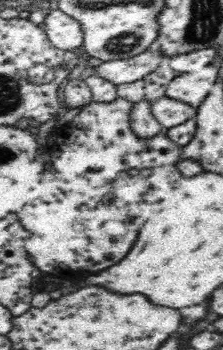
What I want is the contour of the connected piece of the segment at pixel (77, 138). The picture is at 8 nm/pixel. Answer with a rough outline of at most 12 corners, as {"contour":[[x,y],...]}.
{"contour":[[93,102],[55,128],[52,167],[69,179],[177,163],[165,130],[131,129],[133,103]]}

